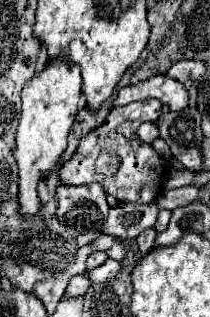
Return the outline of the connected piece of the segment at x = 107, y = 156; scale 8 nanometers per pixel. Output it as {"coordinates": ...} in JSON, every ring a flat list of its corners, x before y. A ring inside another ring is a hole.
{"coordinates":[[148,99,148,101,136,101,136,103,130,103,126,107,114,107,106,119,106,123,100,127,100,129,94,129,92,133,88,133,76,153,72,155,70,161,66,161,60,169,60,181,64,185,88,185,88,183,102,183,106,193,108,195,114,195,116,199,120,201,134,201,134,203,152,203,164,181,166,181,166,175,168,175,168,169,166,169,166,161,154,151,152,145,148,143,142,143,140,137,138,137,138,127,146,121,156,121,160,117,160,101,158,99]]}

